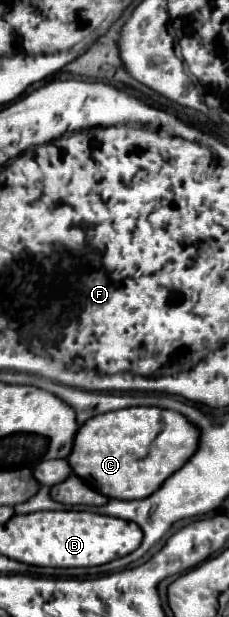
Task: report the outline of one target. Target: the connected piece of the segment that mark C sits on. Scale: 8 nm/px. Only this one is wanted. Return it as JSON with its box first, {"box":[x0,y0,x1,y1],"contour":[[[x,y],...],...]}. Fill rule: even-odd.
{"box":[69,408,199,500],"contour":[[[123,408],[99,414],[79,426],[69,466],[87,486],[117,500],[151,496],[197,450],[199,430],[185,416],[163,408]]]}

